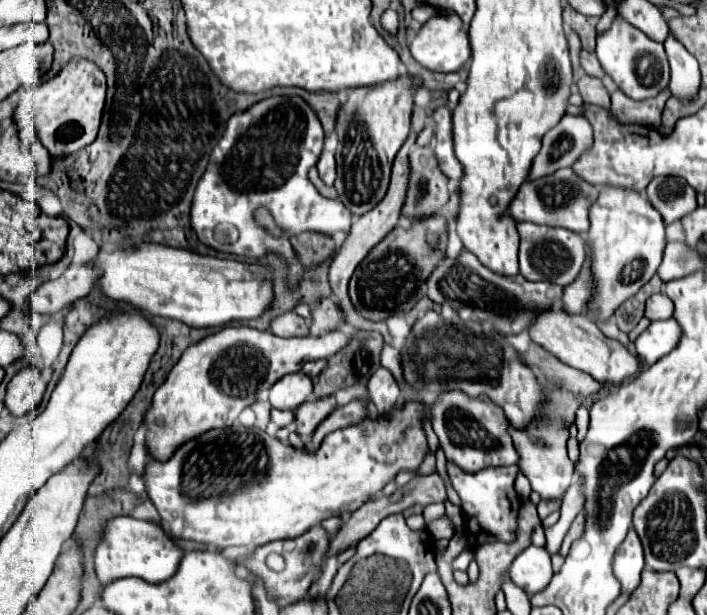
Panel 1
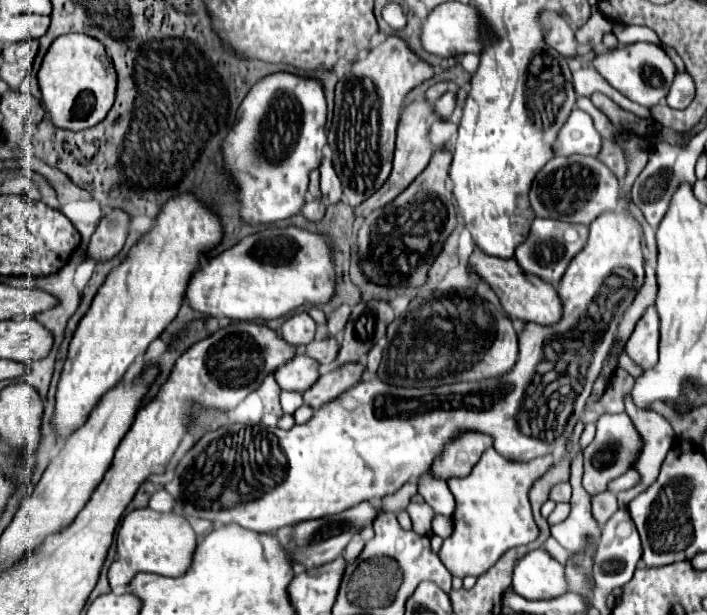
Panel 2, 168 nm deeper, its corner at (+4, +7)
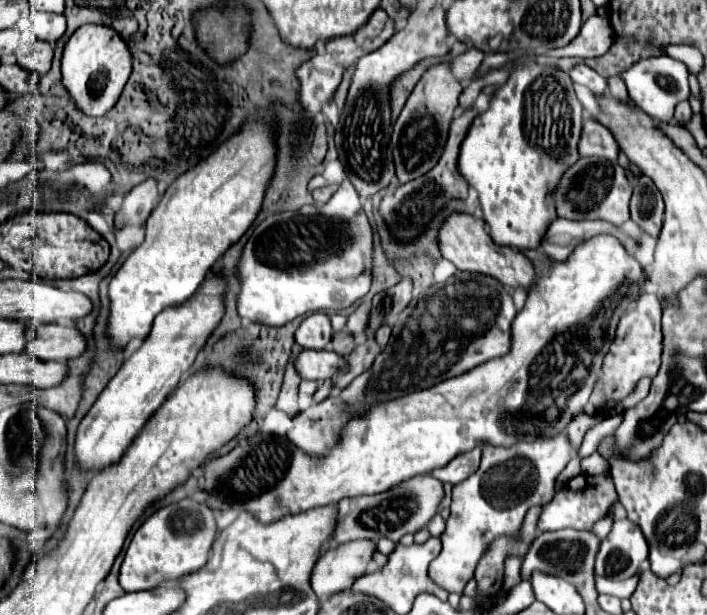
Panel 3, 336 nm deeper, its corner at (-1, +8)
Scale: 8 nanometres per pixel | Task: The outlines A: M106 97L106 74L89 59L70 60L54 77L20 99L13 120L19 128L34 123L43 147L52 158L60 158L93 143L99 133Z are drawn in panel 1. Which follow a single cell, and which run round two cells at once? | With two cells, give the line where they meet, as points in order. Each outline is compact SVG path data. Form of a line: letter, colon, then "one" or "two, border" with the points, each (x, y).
A: one

